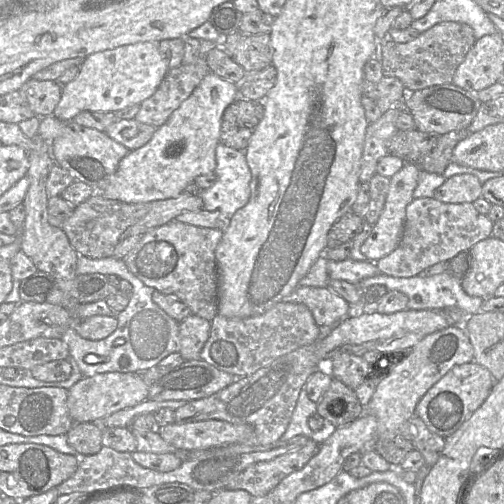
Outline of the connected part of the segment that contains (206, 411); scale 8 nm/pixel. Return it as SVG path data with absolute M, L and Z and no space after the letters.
M317 341L276 358L251 375L237 378L229 386L208 397L188 401L174 411L175 423L221 420L232 424L248 424L254 428L256 445L278 441L291 420L307 378L318 369L316 350Z

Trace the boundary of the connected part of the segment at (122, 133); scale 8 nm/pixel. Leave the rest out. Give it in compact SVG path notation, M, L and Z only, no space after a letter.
M123 119L114 122L106 133L131 151L149 142L156 129L156 127L141 123L136 119Z

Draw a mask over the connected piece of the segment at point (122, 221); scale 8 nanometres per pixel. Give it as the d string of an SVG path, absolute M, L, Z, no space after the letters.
M94 194L75 207L71 216L63 221L61 229L77 253L89 258L112 257L123 232L142 219L149 209L150 202L126 203Z

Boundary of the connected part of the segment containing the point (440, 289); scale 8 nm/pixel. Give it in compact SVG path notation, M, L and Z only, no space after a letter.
M446 271L443 272L443 273L441 273L441 274L437 274L437 275L433 275L433 276L429 276L429 277L422 277L422 276L416 275L416 276L408 277L408 278L393 277L393 276L388 276L388 275L385 275L385 274L379 273L376 276L369 277L369 278L366 278L366 279L362 280L357 285L357 287L359 287L359 289L362 292L362 291L366 290L368 287L372 286L372 285L382 285L382 286L385 286L388 290L396 290L396 291L402 292L403 294L405 294L408 297L408 305L407 305L407 308L408 309L412 309L412 310L428 310L428 309L431 309L431 310L441 310L441 309L446 309L446 308L457 308L457 309L459 309L460 311L462 311L465 314L465 320L463 320L463 322L461 323L461 325L463 326L463 328L464 328L464 322L466 321L466 319L469 316L474 315L474 314L477 314L477 313L479 313L481 311L481 305L482 305L482 302L483 302L483 299L480 298L480 297L474 297L474 296L468 295L464 291L464 289L463 289L463 287L461 285L461 279L458 279L455 276L452 276L451 274L449 274Z

